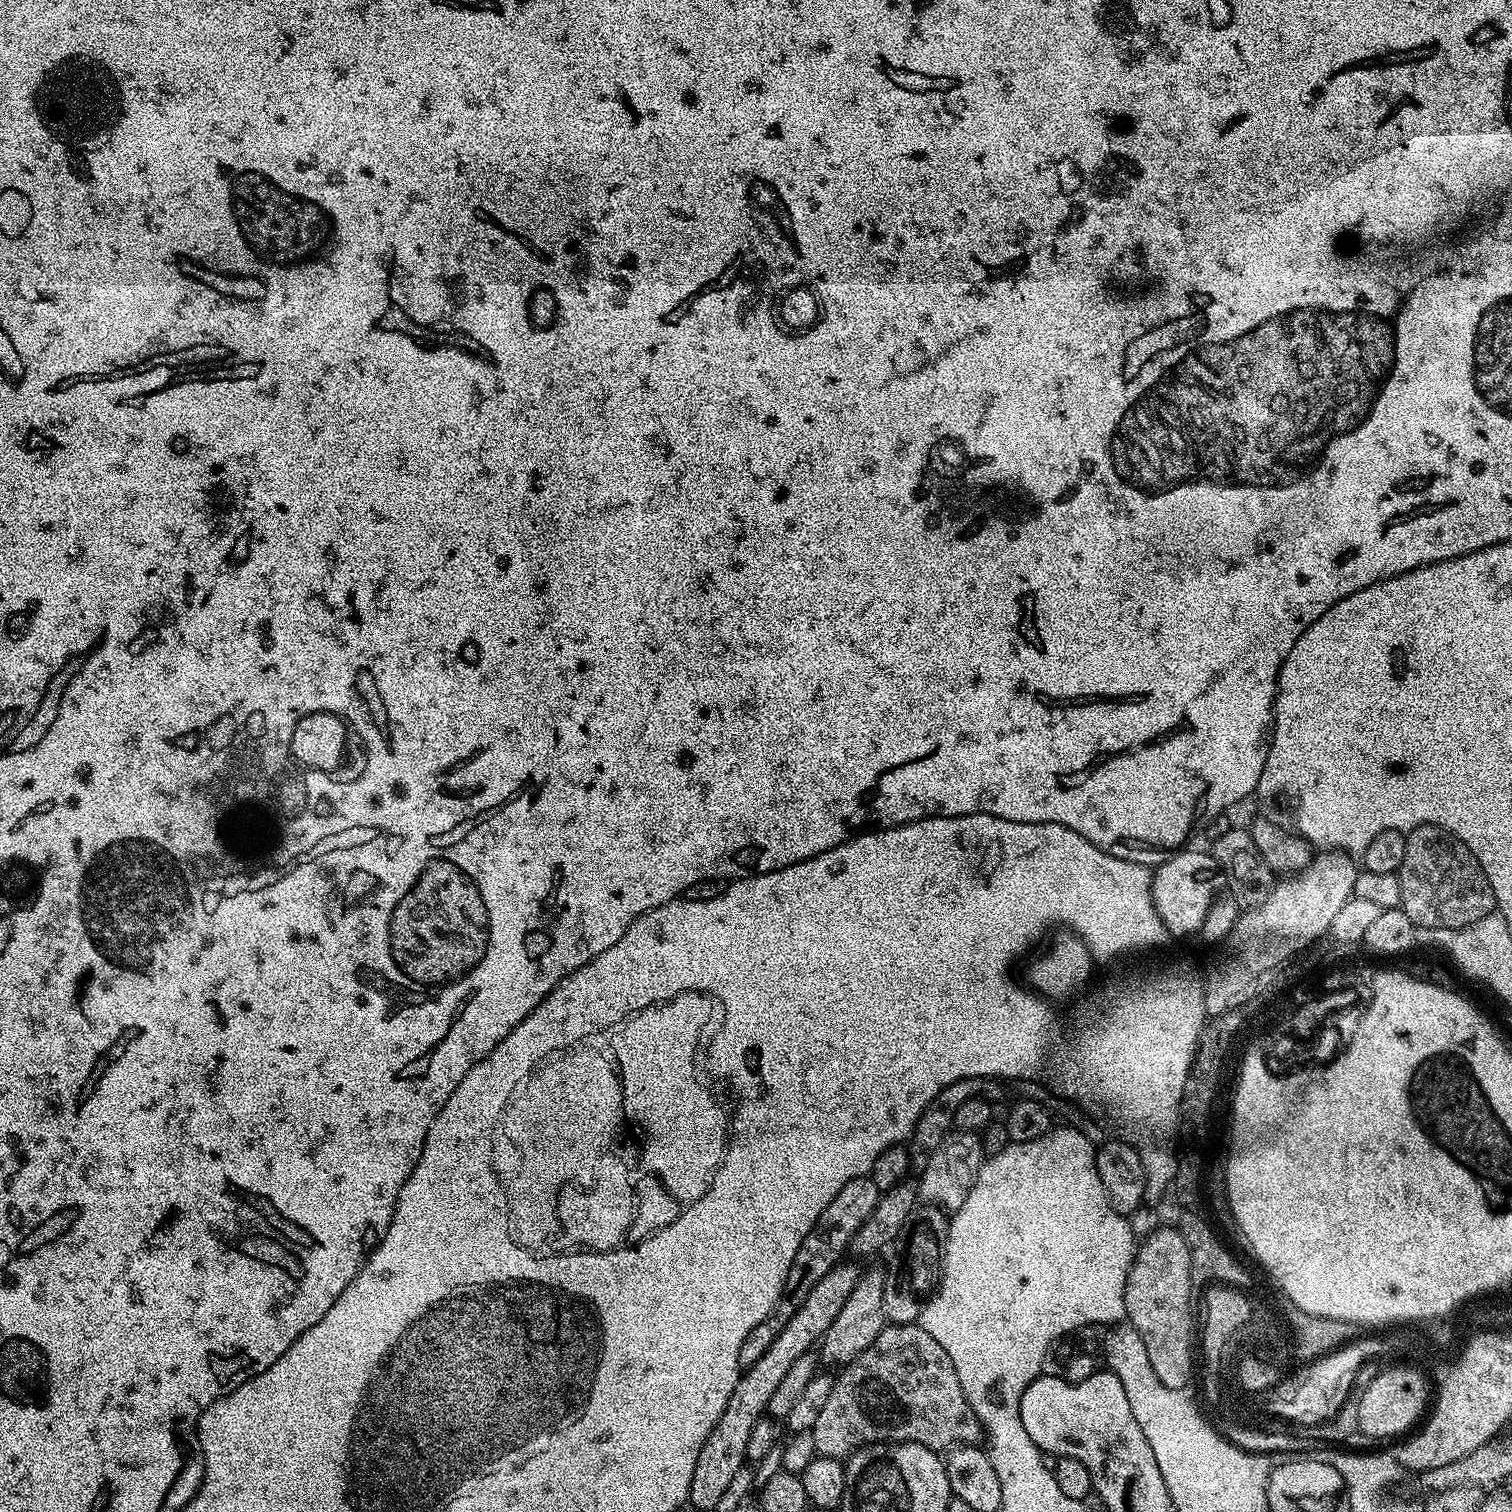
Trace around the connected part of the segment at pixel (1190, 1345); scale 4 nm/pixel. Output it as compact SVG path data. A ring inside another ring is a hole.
M1160 1228L1139 1241L1126 1278L1126 1320L1146 1342L1148 1364L1168 1388L1187 1389L1194 1376L1194 1303L1188 1295L1188 1264L1191 1251L1183 1231Z

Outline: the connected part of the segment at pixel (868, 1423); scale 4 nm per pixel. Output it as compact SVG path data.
M919 1323L891 1324L881 1330L878 1338L832 1381L830 1398L826 1398L818 1413L818 1422L810 1431L817 1453L833 1458L847 1458L866 1444L881 1442L915 1442L937 1450L951 1450L957 1446L972 1446L981 1439L982 1427L974 1410L967 1404L966 1394L959 1384L954 1363L920 1328Z

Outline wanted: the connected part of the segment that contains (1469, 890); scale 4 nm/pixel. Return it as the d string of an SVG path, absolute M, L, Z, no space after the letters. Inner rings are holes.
M1419 824L1407 833L1405 842L1405 857L1399 868L1402 898L1400 909L1410 918L1417 929L1421 928L1465 928L1478 918L1493 915L1496 899L1494 890L1490 890L1490 882L1474 854L1456 836L1451 836L1444 828L1436 824Z

